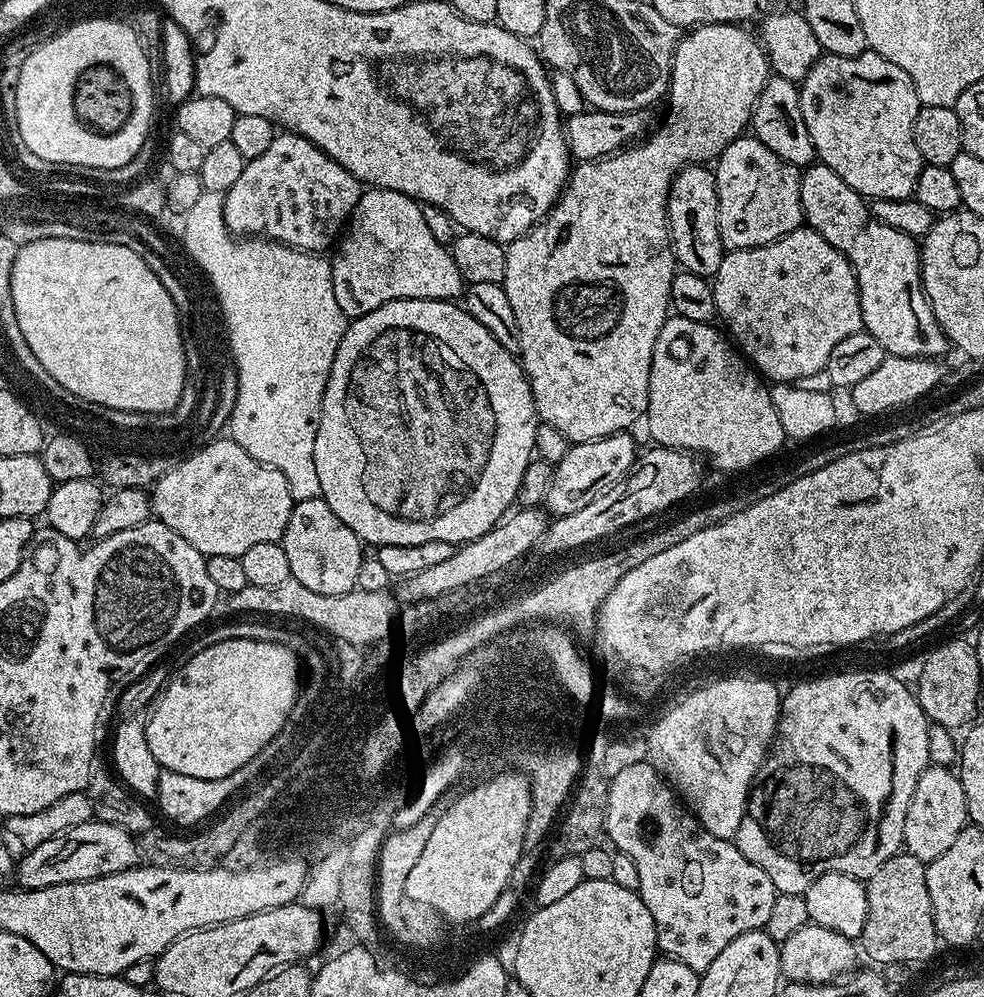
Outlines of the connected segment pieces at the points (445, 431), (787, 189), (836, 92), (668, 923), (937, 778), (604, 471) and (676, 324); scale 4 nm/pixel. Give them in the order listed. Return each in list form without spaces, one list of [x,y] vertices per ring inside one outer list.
[[[391,300],[382,306],[378,306],[378,310],[370,310],[370,314],[355,317],[345,327],[344,337],[338,346],[338,354],[334,354],[330,378],[326,382],[326,390],[324,391],[322,406],[320,407],[318,430],[314,438],[314,467],[318,470],[320,495],[328,503],[330,510],[334,510],[334,514],[338,514],[338,518],[342,518],[342,522],[346,522],[346,526],[350,526],[350,530],[354,530],[356,537],[365,545],[422,546],[422,542],[450,542],[459,546],[470,542],[474,538],[482,538],[482,534],[486,534],[493,526],[499,524],[509,509],[516,504],[516,495],[518,494],[518,486],[522,482],[522,474],[526,474],[526,466],[534,459],[537,423],[538,417],[536,415],[534,394],[532,393],[528,376],[524,373],[523,364],[520,363],[513,352],[506,350],[506,346],[502,346],[502,342],[498,342],[498,338],[494,338],[494,334],[490,334],[490,330],[486,330],[486,326],[482,326],[482,322],[478,322],[463,306],[452,300]]]
[[[751,134],[730,141],[714,161],[718,230],[725,249],[757,248],[782,239],[805,223],[800,172]]]
[[[871,50],[857,56],[824,54],[799,81],[798,87],[802,118],[806,121],[806,130],[810,130],[810,142],[814,142],[819,163],[830,166],[846,186],[869,201],[915,197],[918,174],[925,165],[918,154],[918,146],[914,146],[914,118],[918,118],[922,105],[910,74],[906,74],[902,66],[886,62],[886,58]]]
[[[635,762],[619,771],[608,785],[609,808],[606,814],[606,836],[612,839],[611,847],[626,854],[638,870],[642,902],[650,910],[656,927],[656,947],[665,957],[690,966],[690,970],[703,973],[738,938],[747,932],[763,929],[770,917],[778,895],[774,882],[766,878],[766,870],[754,866],[736,849],[732,840],[714,838],[691,811],[678,799],[677,793],[663,776],[647,762]]]
[[[948,766],[928,767],[918,778],[914,798],[910,798],[910,806],[906,810],[904,848],[907,855],[925,862],[939,858],[967,824],[966,794],[962,794],[959,775]]]
[[[631,431],[615,432],[601,440],[591,440],[581,444],[572,444],[566,458],[558,462],[552,470],[550,490],[546,494],[544,504],[553,517],[574,514],[574,510],[582,510],[582,506],[590,506],[594,498],[612,488],[631,470],[636,462],[638,447]]]
[[[675,314],[664,321],[650,366],[648,432],[653,445],[708,459],[720,472],[744,472],[770,459],[786,437],[769,385],[717,328]]]

